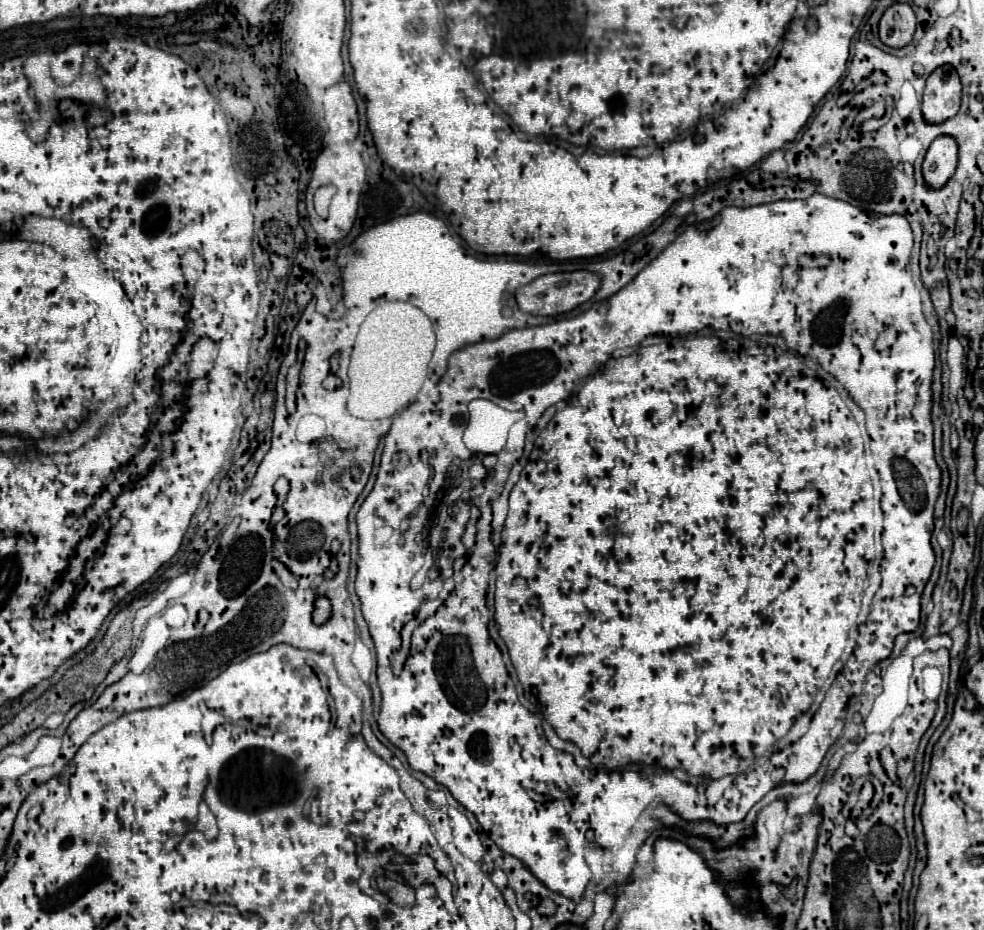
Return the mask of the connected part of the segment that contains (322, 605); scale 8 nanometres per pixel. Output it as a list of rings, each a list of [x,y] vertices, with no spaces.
[[[324,596],[316,598],[316,610],[312,613],[313,622],[317,625],[324,624],[330,618],[330,612],[332,612],[332,608],[330,608],[328,598],[324,598]]]

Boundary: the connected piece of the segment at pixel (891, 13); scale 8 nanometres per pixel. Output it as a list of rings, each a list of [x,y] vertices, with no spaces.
[[[892,4],[880,20],[880,40],[890,48],[904,48],[910,44],[917,20],[910,4]]]

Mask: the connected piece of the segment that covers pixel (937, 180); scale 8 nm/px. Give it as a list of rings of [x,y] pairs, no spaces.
[[[952,136],[936,138],[930,144],[922,164],[922,176],[926,186],[932,190],[942,188],[956,172],[956,160],[958,160],[958,144],[954,142],[954,138]]]

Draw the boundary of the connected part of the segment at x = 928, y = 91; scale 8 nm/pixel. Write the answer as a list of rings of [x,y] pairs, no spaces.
[[[952,66],[936,68],[924,88],[922,116],[928,124],[940,124],[958,114],[962,84]]]

